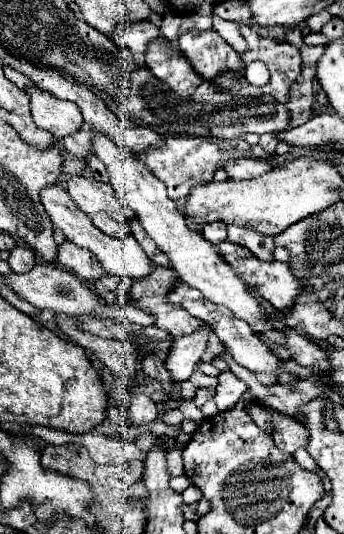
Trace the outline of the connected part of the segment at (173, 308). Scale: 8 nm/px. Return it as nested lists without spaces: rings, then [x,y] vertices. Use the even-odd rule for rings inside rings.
[[[153,265],[153,271],[147,277],[133,279],[131,293],[133,301],[139,309],[155,317],[155,325],[159,329],[169,331],[173,337],[181,337],[193,333],[203,321],[191,317],[187,309],[179,305],[171,305],[167,301],[169,293],[175,289],[179,275],[171,267]]]

